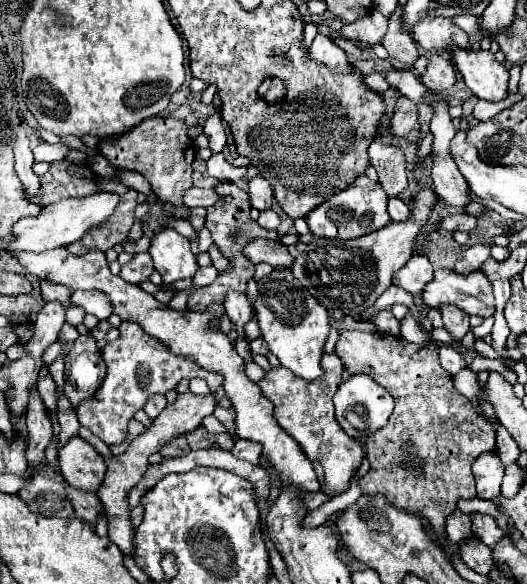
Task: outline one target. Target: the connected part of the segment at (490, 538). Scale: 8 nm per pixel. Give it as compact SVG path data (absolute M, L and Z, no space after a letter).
M474 513L474 515L472 515L472 531L474 531L474 533L480 537L480 541L482 541L486 547L490 547L490 549L494 549L496 543L502 541L504 537L510 537L506 531L502 531L502 529L498 527L498 523L496 523L494 517L482 515L482 513Z

